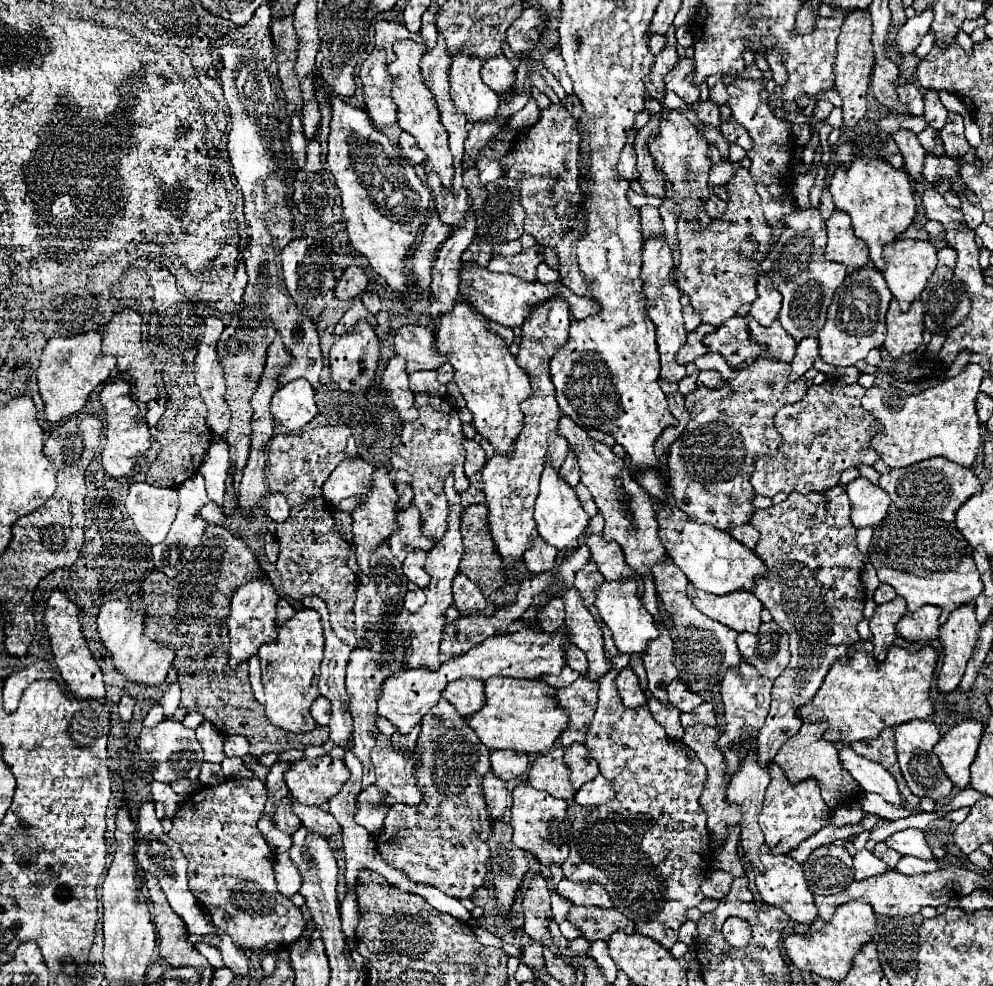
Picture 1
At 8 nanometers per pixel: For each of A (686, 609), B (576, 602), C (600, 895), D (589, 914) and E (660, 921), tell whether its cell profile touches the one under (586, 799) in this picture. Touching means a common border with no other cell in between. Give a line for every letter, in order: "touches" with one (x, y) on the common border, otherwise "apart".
A: apart
B: apart
C: apart
D: apart
E: touches (603, 803)

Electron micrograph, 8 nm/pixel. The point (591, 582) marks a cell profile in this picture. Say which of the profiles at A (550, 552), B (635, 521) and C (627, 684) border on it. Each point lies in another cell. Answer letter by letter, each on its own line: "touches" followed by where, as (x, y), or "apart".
A: apart
B: apart
C: apart

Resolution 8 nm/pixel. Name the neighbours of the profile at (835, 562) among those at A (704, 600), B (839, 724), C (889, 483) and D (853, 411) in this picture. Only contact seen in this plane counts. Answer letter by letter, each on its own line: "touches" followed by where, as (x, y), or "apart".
A: touches (758, 598)
B: touches (825, 675)
C: apart
D: touches (813, 492)

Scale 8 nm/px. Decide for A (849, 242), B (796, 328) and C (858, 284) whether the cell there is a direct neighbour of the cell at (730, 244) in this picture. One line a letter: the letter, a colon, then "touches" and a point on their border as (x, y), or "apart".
A: apart
B: touches (772, 248)
C: apart

